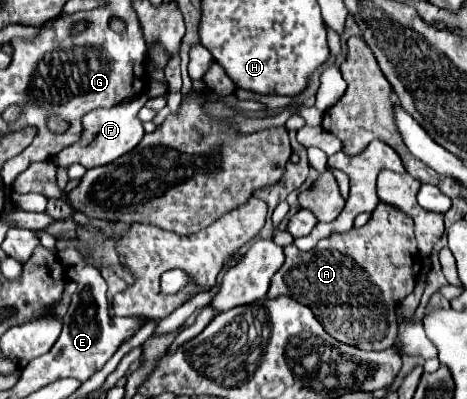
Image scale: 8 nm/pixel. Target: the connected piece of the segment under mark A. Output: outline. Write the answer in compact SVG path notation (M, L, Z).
M379 203L371 215L371 219L347 233L333 233L317 243L311 251L299 251L295 245L285 247L285 263L273 275L269 297L289 295L299 303L311 307L319 323L323 323L325 331L341 343L351 343L363 351L383 351L393 345L395 339L395 299L407 297L419 271L423 269L423 259L419 249L415 247L415 233L413 233L413 219L397 207L387 203Z

